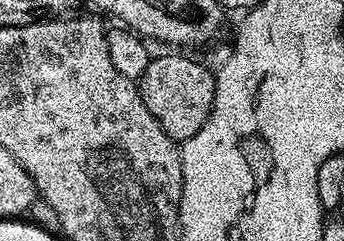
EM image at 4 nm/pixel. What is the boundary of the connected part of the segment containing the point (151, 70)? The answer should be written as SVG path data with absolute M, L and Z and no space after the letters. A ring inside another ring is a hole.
M185 53L173 54L177 55L150 58L147 69L141 74L139 90L143 105L151 109L151 117L163 125L163 133L172 139L184 141L203 131L203 121L207 121L211 113L219 84L214 72L208 71L203 64L188 59Z

